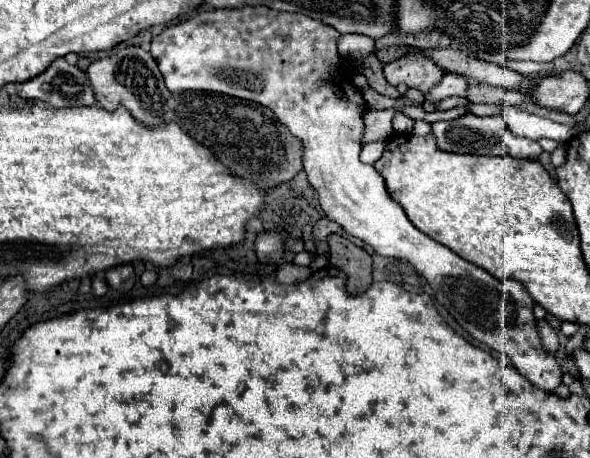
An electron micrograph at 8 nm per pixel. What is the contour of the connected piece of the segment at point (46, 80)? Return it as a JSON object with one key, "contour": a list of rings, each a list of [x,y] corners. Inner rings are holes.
{"contour":[[[65,58],[55,60],[47,72],[17,84],[17,94],[25,100],[43,100],[55,108],[97,104],[87,74],[67,64]]]}

